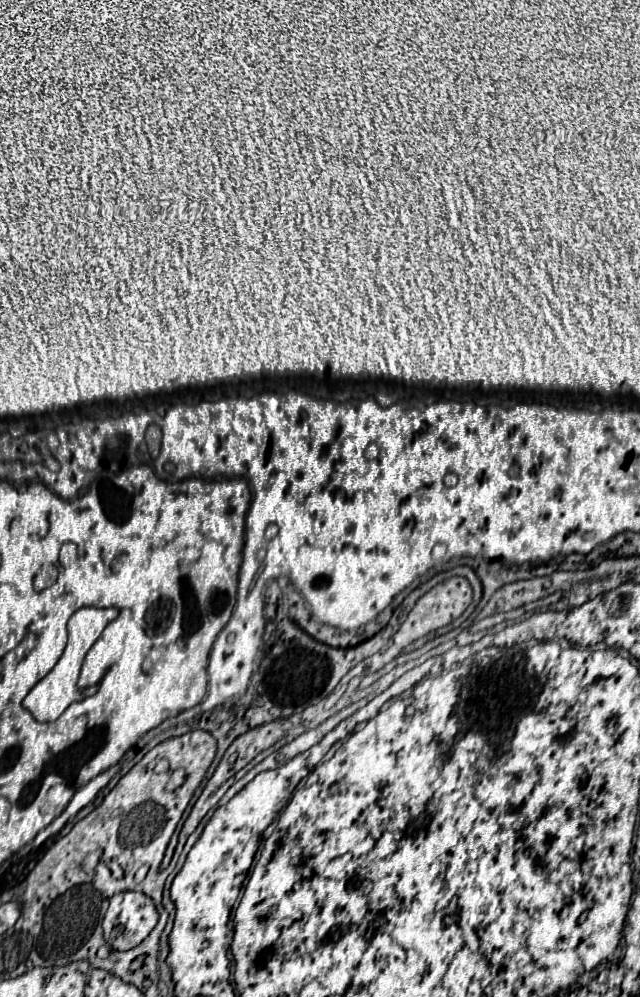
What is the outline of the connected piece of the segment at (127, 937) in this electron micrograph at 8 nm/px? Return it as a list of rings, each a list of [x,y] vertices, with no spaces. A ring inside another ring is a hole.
[[[120,892],[110,900],[104,916],[104,938],[114,950],[130,950],[138,946],[158,922],[158,912],[142,892]]]

